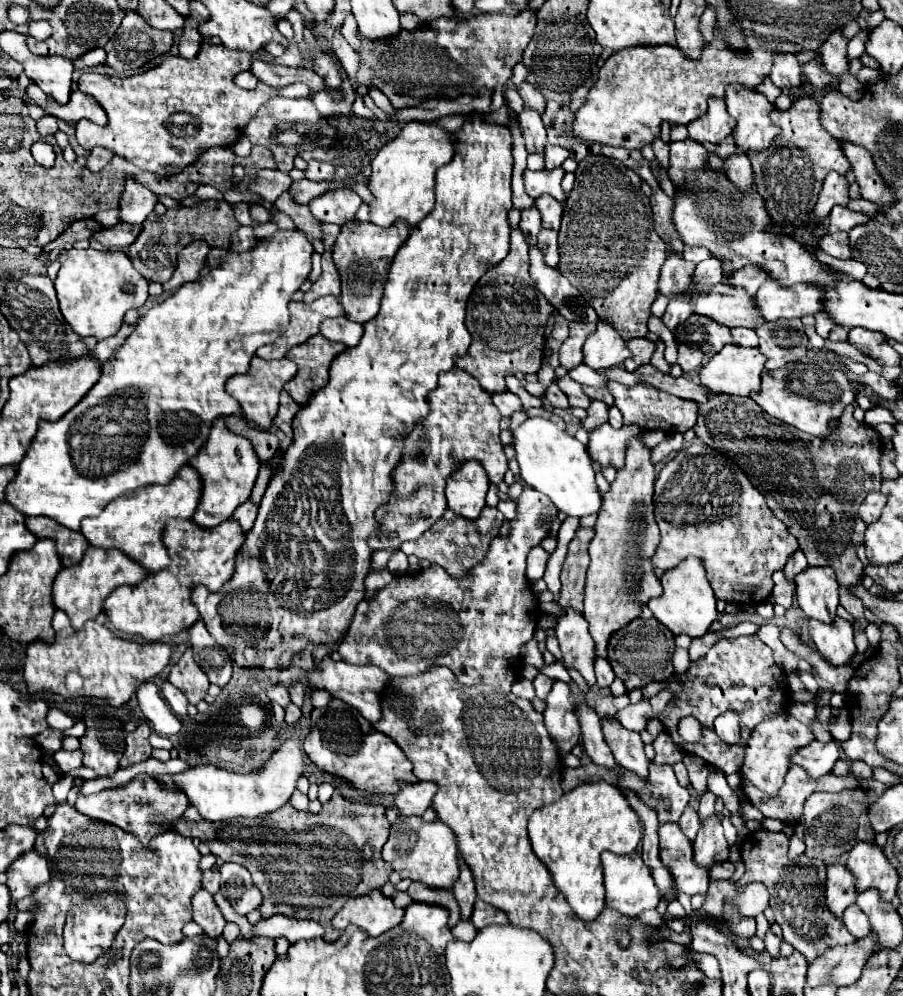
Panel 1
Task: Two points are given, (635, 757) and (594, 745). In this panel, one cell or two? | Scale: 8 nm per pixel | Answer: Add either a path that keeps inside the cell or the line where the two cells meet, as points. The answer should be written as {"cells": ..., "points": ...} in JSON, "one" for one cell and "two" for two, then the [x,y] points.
{"cells":"two","points":[[602,719],[601,725],[605,743],[607,743],[607,745],[611,748],[613,757],[620,766]]}

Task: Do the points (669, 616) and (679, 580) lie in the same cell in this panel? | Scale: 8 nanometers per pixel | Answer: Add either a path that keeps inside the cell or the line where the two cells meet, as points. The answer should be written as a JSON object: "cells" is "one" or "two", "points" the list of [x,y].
{"cells":"one","points":[[675,615]]}

